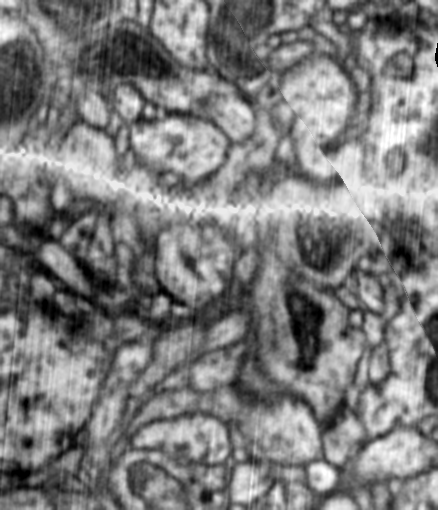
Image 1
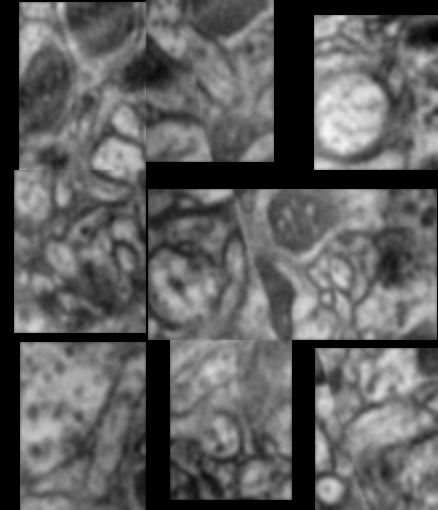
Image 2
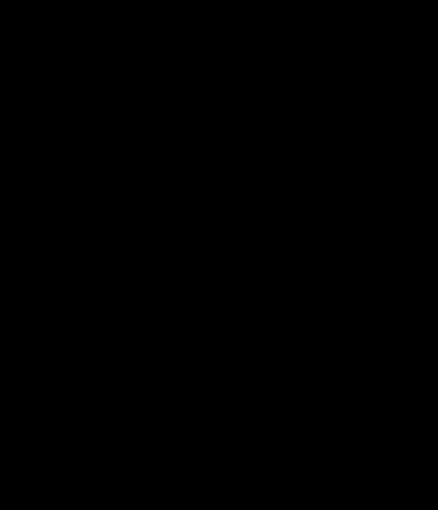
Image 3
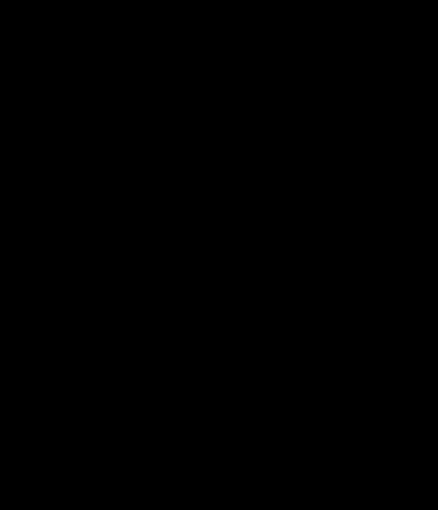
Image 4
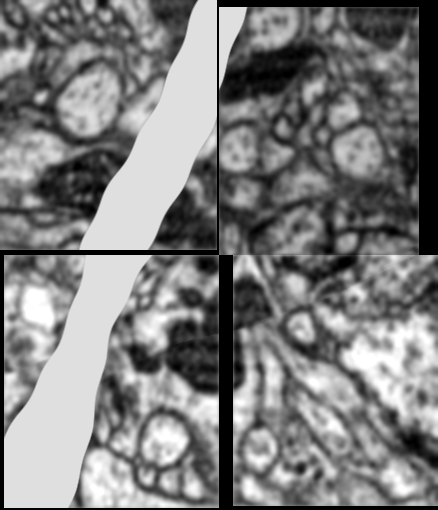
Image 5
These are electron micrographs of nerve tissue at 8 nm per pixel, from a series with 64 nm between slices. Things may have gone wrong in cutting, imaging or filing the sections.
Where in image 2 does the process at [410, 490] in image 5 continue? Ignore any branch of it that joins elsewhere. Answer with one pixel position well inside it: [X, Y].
[109, 440]

